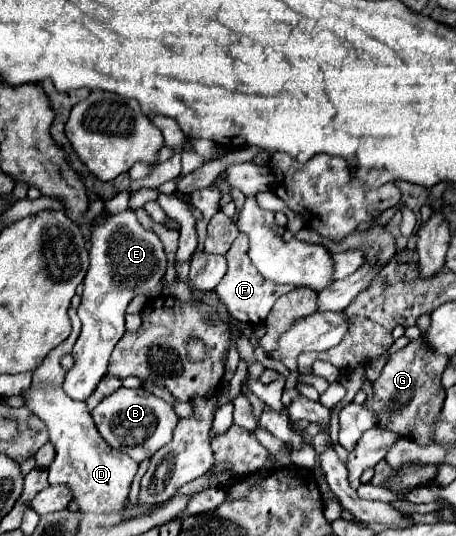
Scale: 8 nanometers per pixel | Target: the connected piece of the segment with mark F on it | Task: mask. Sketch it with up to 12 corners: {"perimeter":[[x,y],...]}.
{"perimeter":[[248,237],[226,253],[216,293],[242,323],[264,323],[296,289],[266,281],[248,259]]}

